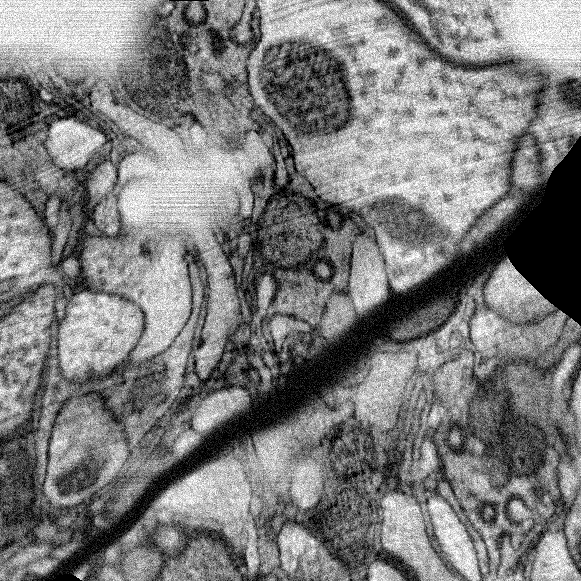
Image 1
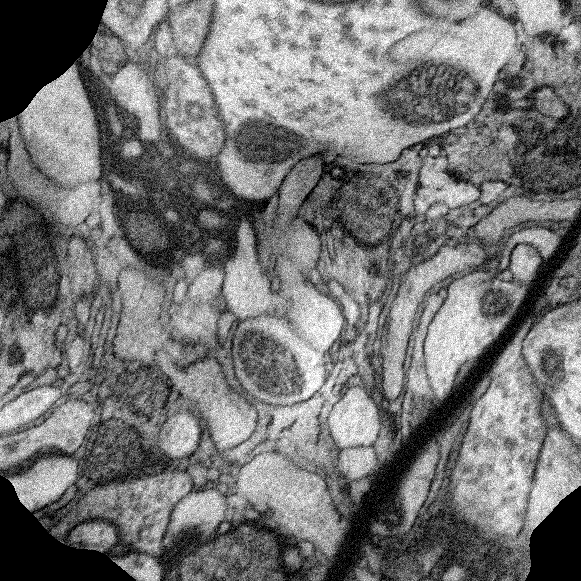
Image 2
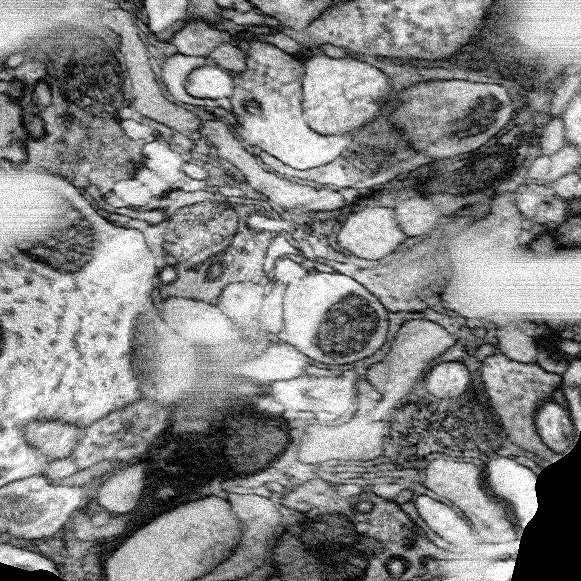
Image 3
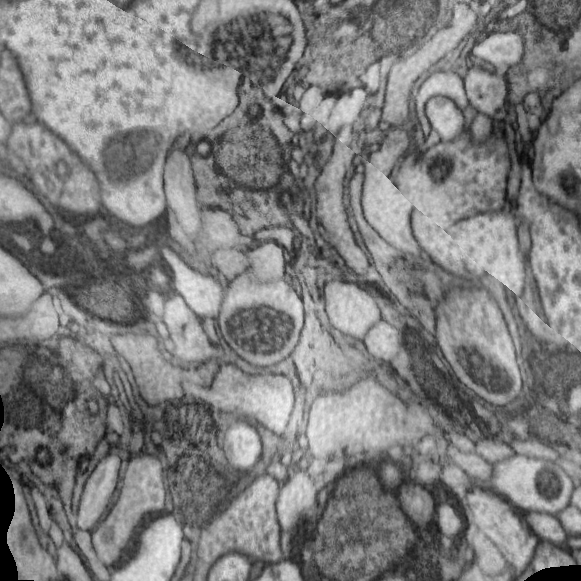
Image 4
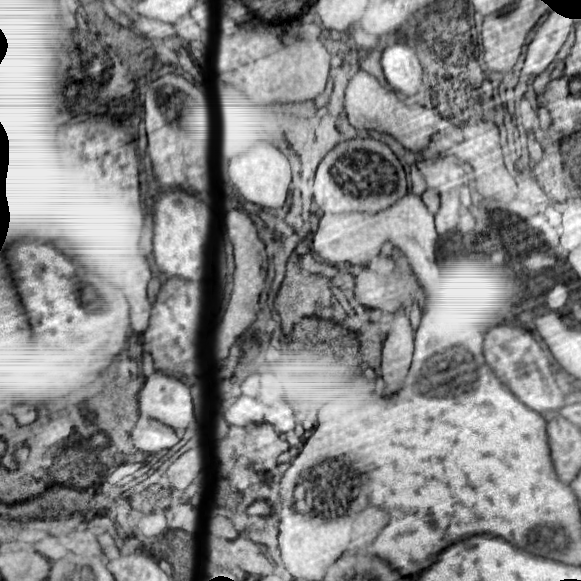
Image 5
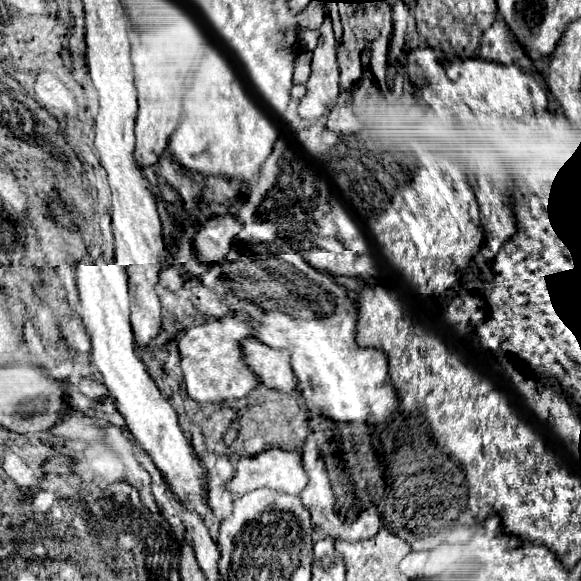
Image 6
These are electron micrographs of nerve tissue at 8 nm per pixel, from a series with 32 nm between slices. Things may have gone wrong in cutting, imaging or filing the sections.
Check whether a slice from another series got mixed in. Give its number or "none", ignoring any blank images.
6

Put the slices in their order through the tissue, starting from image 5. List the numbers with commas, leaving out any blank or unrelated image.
5, 2, 4, 3, 1

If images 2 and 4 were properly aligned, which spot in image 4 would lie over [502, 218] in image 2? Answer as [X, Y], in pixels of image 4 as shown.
[395, 91]

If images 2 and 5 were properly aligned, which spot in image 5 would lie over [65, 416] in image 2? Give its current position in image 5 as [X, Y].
[508, 51]

